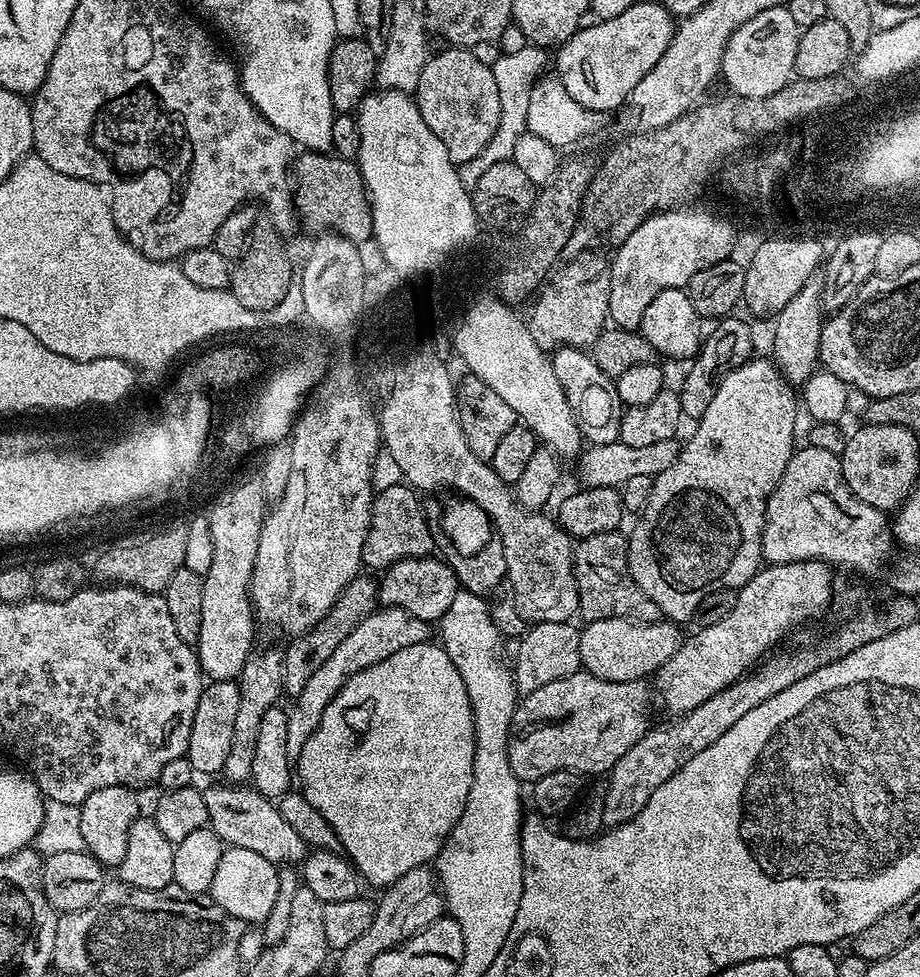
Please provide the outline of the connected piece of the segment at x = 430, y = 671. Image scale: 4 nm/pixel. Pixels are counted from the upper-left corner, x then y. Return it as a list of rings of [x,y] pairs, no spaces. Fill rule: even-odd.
[[[425,642],[418,646],[406,646],[398,650],[398,654],[390,654],[390,658],[353,674],[338,690],[330,706],[322,710],[318,726],[310,738],[306,738],[306,746],[302,746],[302,754],[294,762],[294,772],[298,777],[299,791],[304,793],[306,802],[310,802],[310,806],[314,806],[314,810],[318,810],[318,814],[330,822],[339,847],[352,867],[367,883],[369,880],[376,890],[383,890],[402,878],[402,874],[410,874],[410,870],[431,865],[439,856],[444,841],[454,830],[458,818],[462,818],[462,810],[470,794],[475,745],[474,714],[470,706],[470,694],[466,694],[466,682],[462,682],[462,674],[458,674],[443,646],[436,642]]]

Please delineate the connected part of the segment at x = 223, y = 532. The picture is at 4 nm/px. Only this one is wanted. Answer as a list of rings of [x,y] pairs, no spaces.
[[[248,480],[245,484],[236,484],[229,492],[224,492],[206,512],[210,526],[210,538],[214,542],[214,562],[210,562],[210,570],[204,575],[202,586],[202,634],[198,634],[198,642],[194,646],[200,671],[209,681],[236,680],[246,666],[249,656],[253,655],[252,643],[256,640],[258,621],[252,606],[252,575],[254,562],[258,558],[258,542],[260,531],[266,515],[266,497],[259,483]]]

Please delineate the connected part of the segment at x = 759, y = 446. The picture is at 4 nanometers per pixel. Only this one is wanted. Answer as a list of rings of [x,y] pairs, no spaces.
[[[759,358],[747,360],[742,366],[726,373],[716,385],[716,393],[714,398],[710,398],[710,406],[706,406],[706,414],[702,414],[698,423],[693,427],[697,428],[693,430],[692,437],[688,441],[686,439],[683,441],[679,456],[676,457],[670,467],[662,470],[662,474],[654,477],[650,498],[644,509],[638,514],[637,520],[640,521],[633,526],[632,533],[627,533],[626,536],[626,561],[628,560],[626,571],[631,576],[632,581],[642,590],[642,594],[646,594],[646,598],[650,598],[650,602],[654,602],[654,606],[658,606],[661,617],[672,622],[691,621],[698,610],[698,602],[702,602],[702,598],[706,598],[706,594],[723,588],[739,590],[750,582],[750,578],[754,578],[756,572],[760,571],[764,555],[762,534],[764,533],[764,515],[766,514],[768,499],[778,486],[778,482],[792,457],[794,445],[797,443],[795,440],[798,400],[797,397],[796,400],[792,397],[791,391],[793,392],[793,389],[788,381],[780,375],[779,368],[768,358],[765,358],[765,360],[759,360]]]

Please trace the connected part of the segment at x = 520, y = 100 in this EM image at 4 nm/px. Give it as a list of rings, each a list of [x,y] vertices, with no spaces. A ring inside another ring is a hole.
[[[525,44],[522,50],[503,53],[491,67],[499,96],[498,130],[494,132],[494,136],[486,144],[486,149],[482,150],[478,157],[459,165],[460,181],[467,188],[471,189],[476,185],[479,178],[482,178],[482,175],[486,174],[490,167],[512,158],[515,143],[518,142],[521,134],[527,131],[526,117],[527,107],[530,106],[530,90],[536,81],[545,75],[547,62],[549,65],[550,56],[545,49],[536,45]]]

